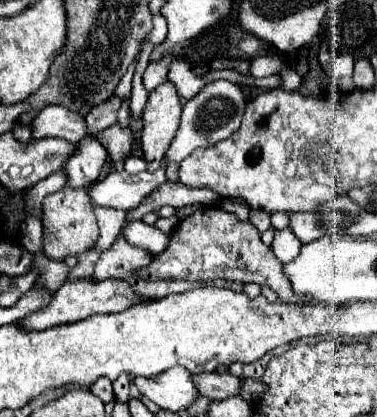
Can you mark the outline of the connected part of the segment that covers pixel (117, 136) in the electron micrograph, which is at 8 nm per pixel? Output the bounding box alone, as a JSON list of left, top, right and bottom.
[95,124,133,170]

